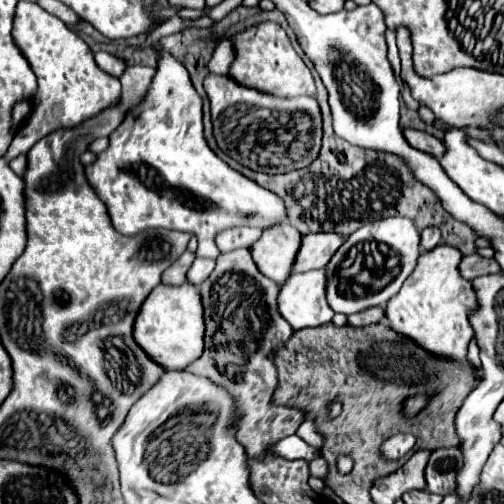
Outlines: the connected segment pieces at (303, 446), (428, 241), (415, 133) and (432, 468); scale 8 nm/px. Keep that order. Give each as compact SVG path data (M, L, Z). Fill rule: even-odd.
M291 435L291 437L285 437L285 439L279 439L277 443L271 445L269 449L273 455L279 455L279 457L285 457L285 459L305 459L305 461L311 461L319 455L317 449L311 449L305 441L301 441L297 435Z
M427 227L421 231L421 251L435 249L441 243L441 233L435 227Z
M407 127L407 129L403 129L403 135L405 135L405 139L407 139L415 149L419 149L419 151L423 151L423 153L429 153L429 155L433 155L433 157L437 157L437 159L445 153L443 141L435 139L433 135L429 135L429 133L425 133L425 131Z
M435 449L425 469L427 491L437 495L449 495L455 487L455 469L459 467L457 449Z

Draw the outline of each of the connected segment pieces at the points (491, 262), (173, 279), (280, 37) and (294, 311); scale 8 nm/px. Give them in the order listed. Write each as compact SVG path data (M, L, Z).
M477 253L473 255L467 255L461 259L459 263L459 273L463 279L473 279L473 277L479 277L479 275L487 275L487 273L495 273L499 271L499 263L495 259L485 259L485 257L479 257Z
M185 251L171 267L165 269L163 273L163 283L165 285L181 285L181 281L185 281L185 273L187 273L187 267L193 263L195 255Z
M273 21L251 25L245 31L233 35L231 43L233 43L235 59L229 67L229 75L239 85L257 89L263 93L271 93L275 97L285 97L285 99L293 99L293 97L301 97L301 95L313 97L317 93L309 67L297 55L297 51L291 45L291 39L281 29L281 25L277 25Z
M321 269L291 275L285 283L281 283L277 311L293 331L325 325L335 315L325 299L325 281L327 279Z

